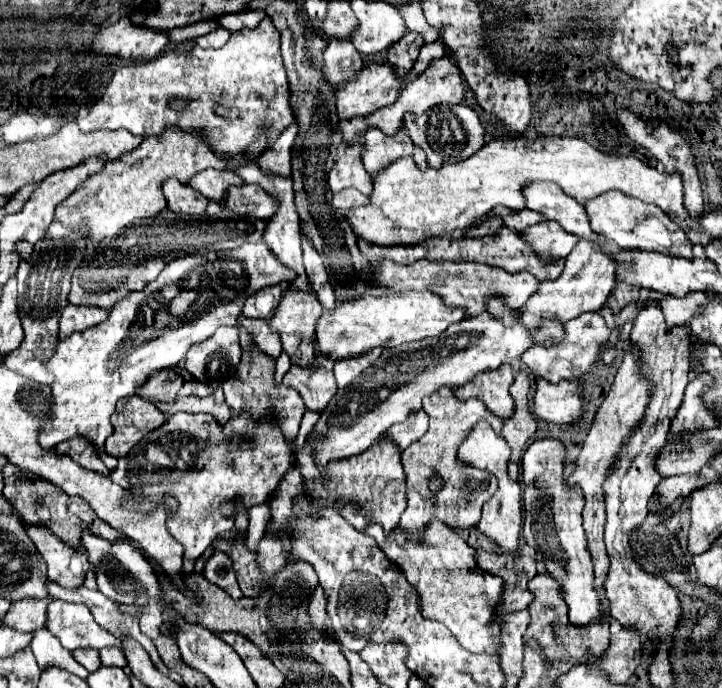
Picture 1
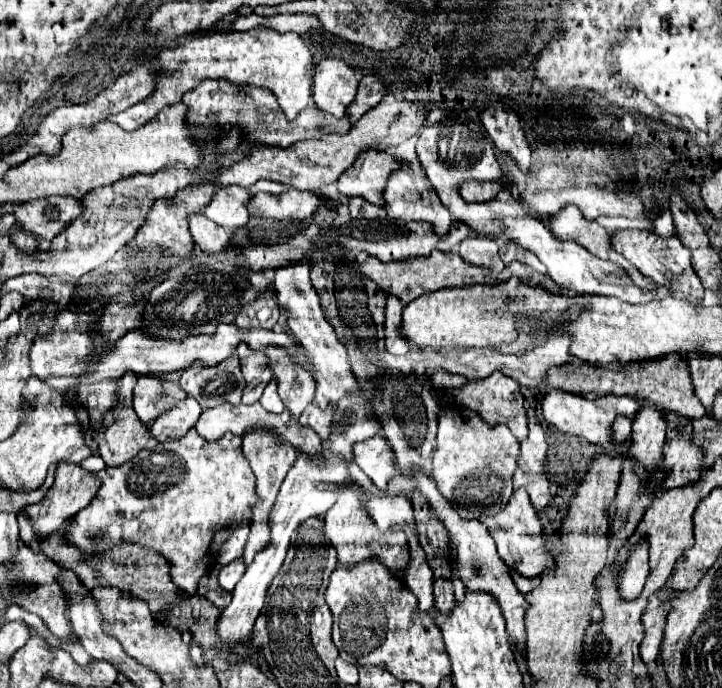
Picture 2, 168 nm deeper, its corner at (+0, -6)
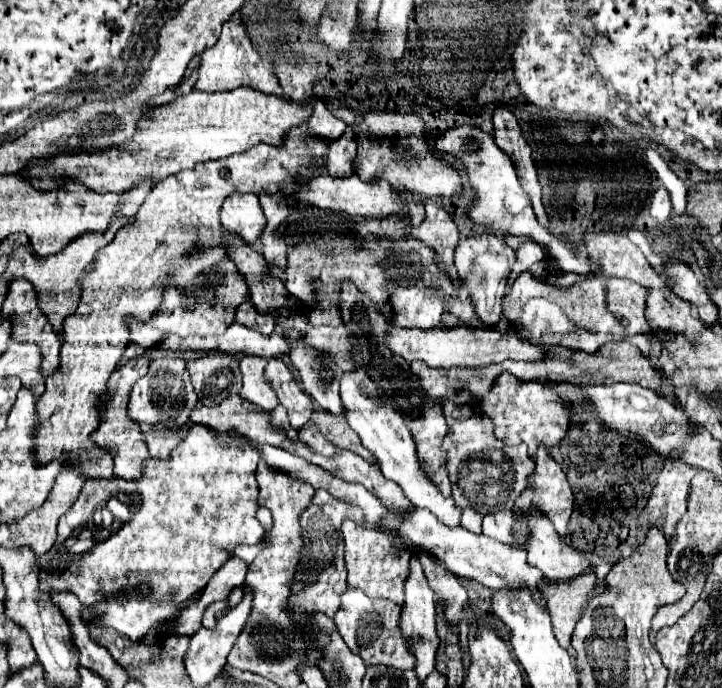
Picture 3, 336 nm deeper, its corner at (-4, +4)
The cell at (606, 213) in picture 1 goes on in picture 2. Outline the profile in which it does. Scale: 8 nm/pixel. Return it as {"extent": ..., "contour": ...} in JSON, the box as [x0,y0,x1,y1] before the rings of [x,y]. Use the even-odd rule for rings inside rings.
{"extent":[611,230,705,304],"contour":[[[617,230],[611,236],[611,242],[613,242],[613,248],[619,254],[623,254],[633,266],[637,266],[637,270],[643,276],[649,276],[655,282],[669,286],[673,292],[685,292],[687,298],[695,304],[701,302],[705,288],[701,286],[701,280],[697,278],[697,274],[693,274],[689,248],[683,246],[675,234],[663,238],[663,236],[657,236],[653,230]]]}

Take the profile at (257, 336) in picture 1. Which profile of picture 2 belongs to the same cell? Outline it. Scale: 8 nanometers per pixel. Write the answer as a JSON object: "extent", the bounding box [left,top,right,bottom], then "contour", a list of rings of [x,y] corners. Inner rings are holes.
{"extent":[237,342,273,404],"contour":[[[245,342],[237,348],[239,360],[241,360],[241,372],[245,378],[245,390],[243,390],[243,404],[253,404],[261,398],[263,388],[273,378],[271,360],[263,350],[249,350]]]}

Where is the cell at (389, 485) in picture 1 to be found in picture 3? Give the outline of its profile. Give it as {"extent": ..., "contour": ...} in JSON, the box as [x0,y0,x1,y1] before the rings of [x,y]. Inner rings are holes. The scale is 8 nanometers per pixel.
{"extent":[343,522,409,606],"contour":[[[343,522],[345,540],[345,566],[349,572],[349,586],[363,590],[369,598],[385,598],[403,606],[403,586],[409,578],[409,554],[397,554],[393,544],[401,546],[403,540],[381,530],[363,528],[355,522]]]}

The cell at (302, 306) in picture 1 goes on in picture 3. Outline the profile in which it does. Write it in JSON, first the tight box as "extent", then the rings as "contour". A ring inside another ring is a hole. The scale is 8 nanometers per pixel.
{"extent":[265,358,313,430],"contour":[[[277,358],[269,360],[269,364],[265,368],[265,382],[271,384],[281,406],[285,406],[291,428],[299,430],[303,424],[309,422],[309,418],[313,414],[311,398],[299,388],[299,384],[293,378],[293,372],[285,366],[285,362],[281,362]]]}

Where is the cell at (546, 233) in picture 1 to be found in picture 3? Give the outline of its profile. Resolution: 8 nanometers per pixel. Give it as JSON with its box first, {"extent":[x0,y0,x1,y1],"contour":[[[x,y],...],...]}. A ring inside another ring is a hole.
{"extent":[511,240,545,276],"contour":[[[529,240],[525,246],[521,246],[517,250],[517,260],[515,260],[511,276],[519,276],[521,272],[527,272],[535,262],[541,262],[541,260],[545,260],[543,248],[539,244],[535,244],[533,240]]]}

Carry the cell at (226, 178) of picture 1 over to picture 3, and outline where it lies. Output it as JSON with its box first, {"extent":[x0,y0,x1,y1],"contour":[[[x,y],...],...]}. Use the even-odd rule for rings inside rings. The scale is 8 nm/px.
{"extent":[221,194,267,244],"contour":[[[233,194],[227,198],[221,208],[221,224],[225,232],[239,236],[247,244],[257,242],[267,224],[257,194]]]}

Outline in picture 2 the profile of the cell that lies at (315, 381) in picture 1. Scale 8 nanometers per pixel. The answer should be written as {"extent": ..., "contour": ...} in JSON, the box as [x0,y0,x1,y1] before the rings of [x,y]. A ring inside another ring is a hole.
{"extent":[299,404,333,438],"contour":[[[309,404],[309,408],[301,414],[299,422],[305,426],[311,426],[319,434],[319,438],[327,438],[331,418],[333,418],[333,410],[323,410],[317,404]]]}

